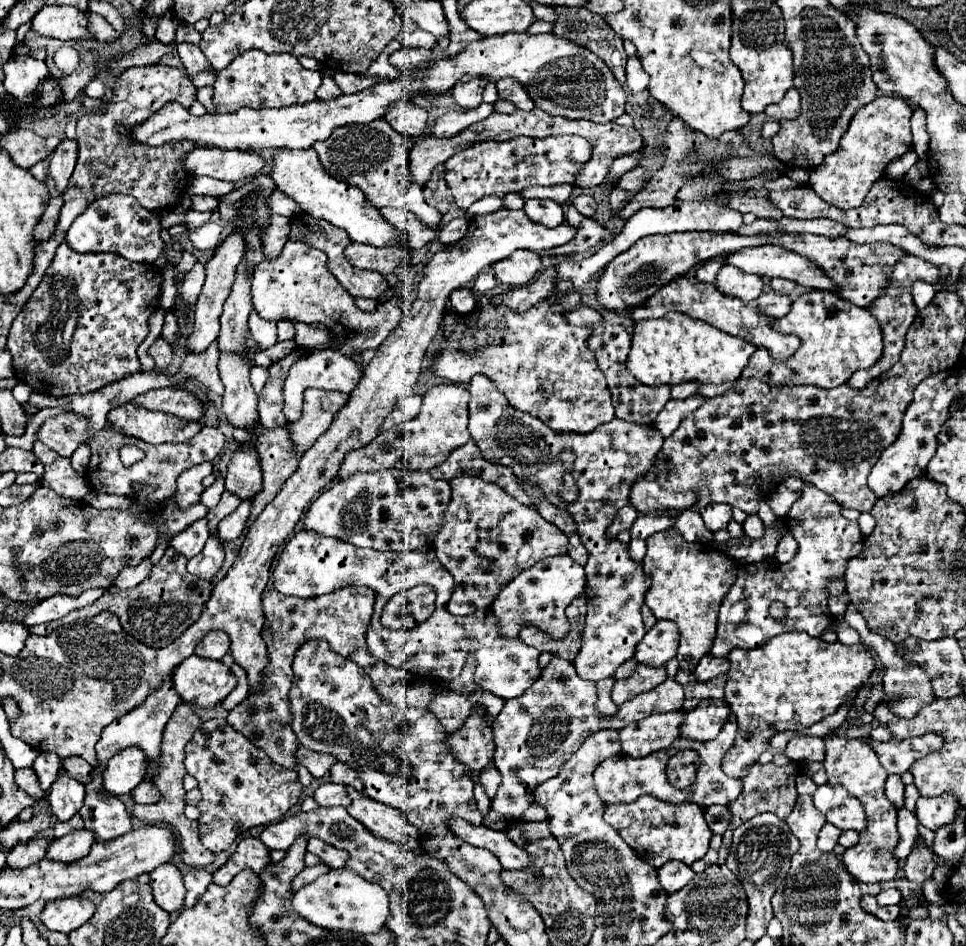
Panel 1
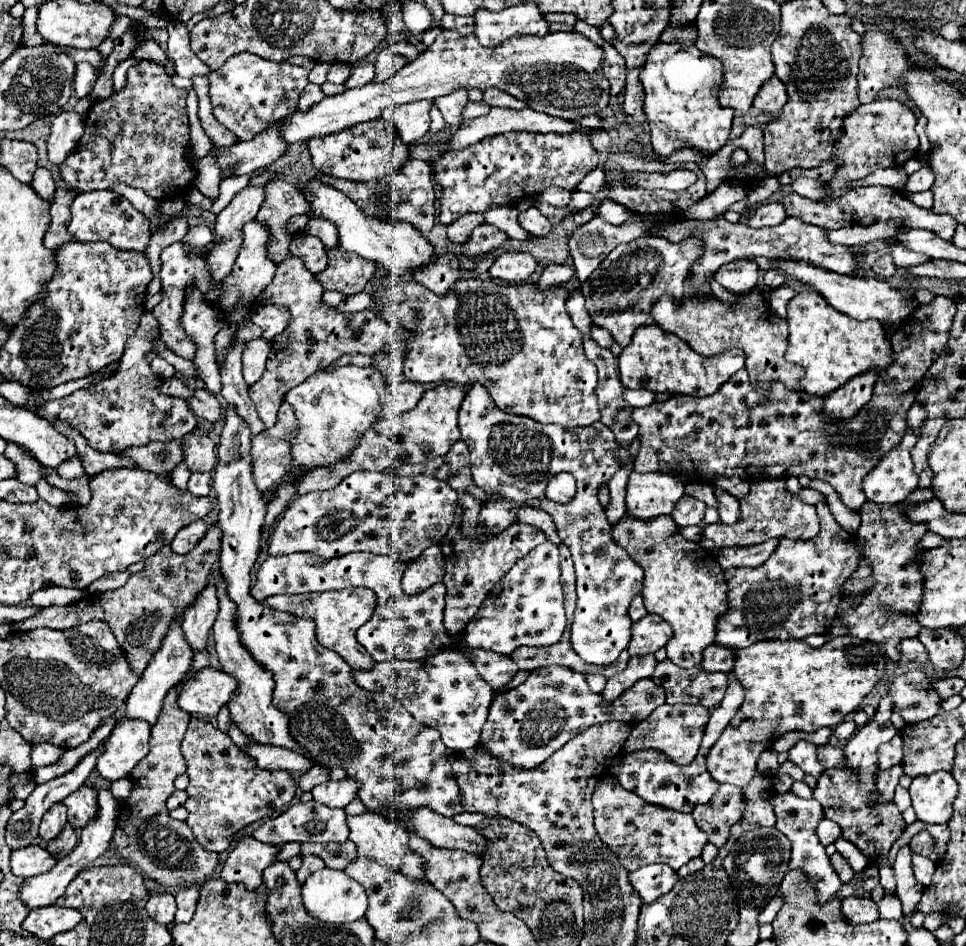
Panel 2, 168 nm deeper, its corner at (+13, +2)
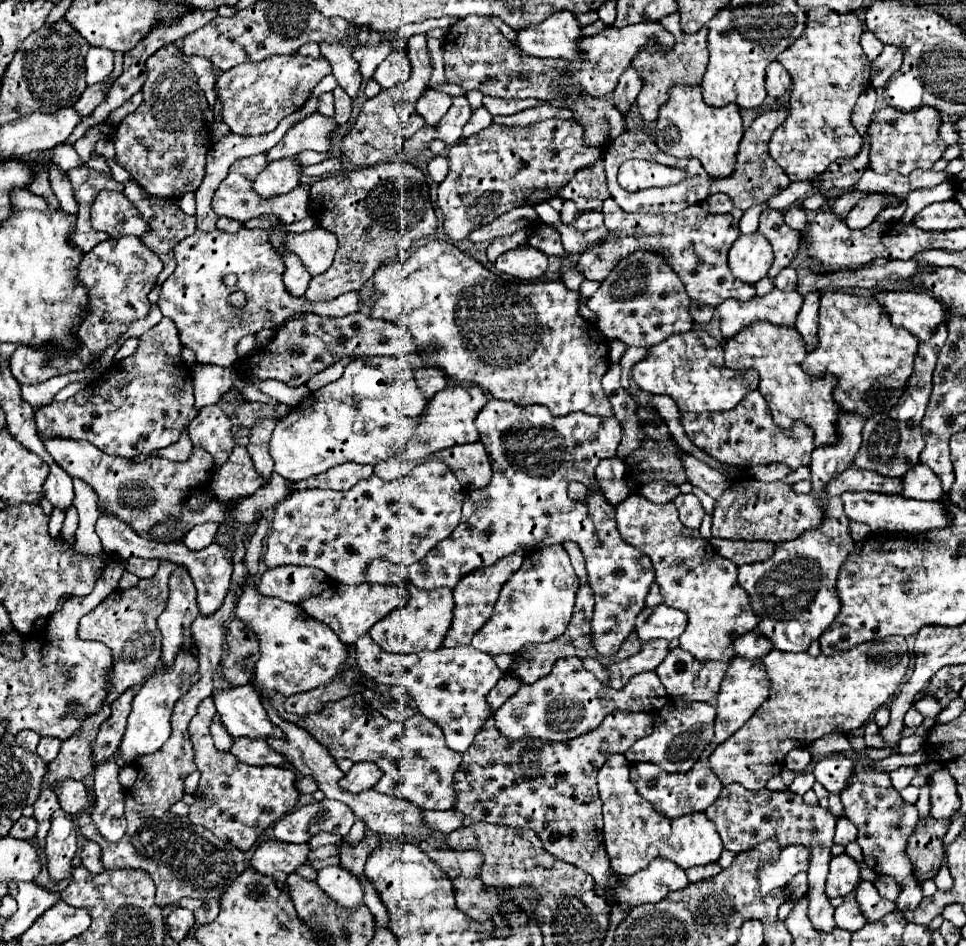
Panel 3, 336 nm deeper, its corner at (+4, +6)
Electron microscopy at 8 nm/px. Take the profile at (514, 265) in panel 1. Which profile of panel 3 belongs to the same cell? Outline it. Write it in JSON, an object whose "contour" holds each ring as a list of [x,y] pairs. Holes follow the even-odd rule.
{"contour":[[[526,245],[526,247],[518,247],[518,249],[512,249],[512,251],[504,253],[504,255],[500,255],[496,259],[494,267],[500,273],[512,275],[516,279],[534,281],[534,279],[538,279],[546,271],[548,255]]]}

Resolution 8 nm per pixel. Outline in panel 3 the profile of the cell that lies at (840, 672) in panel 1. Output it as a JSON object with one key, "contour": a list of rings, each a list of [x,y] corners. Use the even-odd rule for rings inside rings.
{"contour":[[[884,637],[880,641],[862,643],[850,651],[836,653],[832,657],[812,657],[810,653],[784,653],[784,651],[770,651],[762,657],[768,677],[772,681],[772,695],[770,699],[754,713],[754,717],[738,729],[730,739],[718,745],[710,755],[710,767],[718,775],[722,785],[740,783],[746,789],[760,791],[764,789],[766,781],[780,773],[784,765],[784,755],[796,747],[808,747],[812,741],[830,735],[830,733],[852,733],[864,727],[872,713],[888,703],[888,699],[898,691],[900,683],[910,665],[910,649],[904,637]]]}

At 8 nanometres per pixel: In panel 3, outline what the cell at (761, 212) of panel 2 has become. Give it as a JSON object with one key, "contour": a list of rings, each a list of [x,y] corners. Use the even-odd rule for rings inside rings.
{"contour":[[[790,207],[786,213],[784,213],[784,221],[788,227],[796,229],[796,231],[804,231],[806,225],[808,225],[808,213],[800,207]]]}

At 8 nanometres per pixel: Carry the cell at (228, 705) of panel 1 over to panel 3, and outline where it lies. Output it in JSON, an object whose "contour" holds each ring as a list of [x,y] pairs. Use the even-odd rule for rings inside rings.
{"contour":[[[212,722],[210,733],[214,740],[215,747],[221,752],[227,752],[233,743],[233,737],[228,734],[225,727],[218,722]]]}

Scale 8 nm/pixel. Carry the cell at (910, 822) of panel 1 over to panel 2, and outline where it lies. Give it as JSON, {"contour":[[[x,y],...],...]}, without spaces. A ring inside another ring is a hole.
{"contour":[[[839,837],[835,841],[835,847],[849,861],[849,865],[855,869],[855,873],[861,873],[869,865],[869,859],[859,849],[855,849],[855,845],[849,845],[849,841],[845,841],[845,837]]]}

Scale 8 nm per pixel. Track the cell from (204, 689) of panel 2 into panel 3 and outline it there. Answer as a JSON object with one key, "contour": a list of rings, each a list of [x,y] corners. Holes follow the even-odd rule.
{"contour":[[[250,685],[230,687],[228,691],[216,693],[214,705],[222,725],[232,737],[248,737],[252,741],[284,737],[282,729],[270,721],[260,695]]]}

